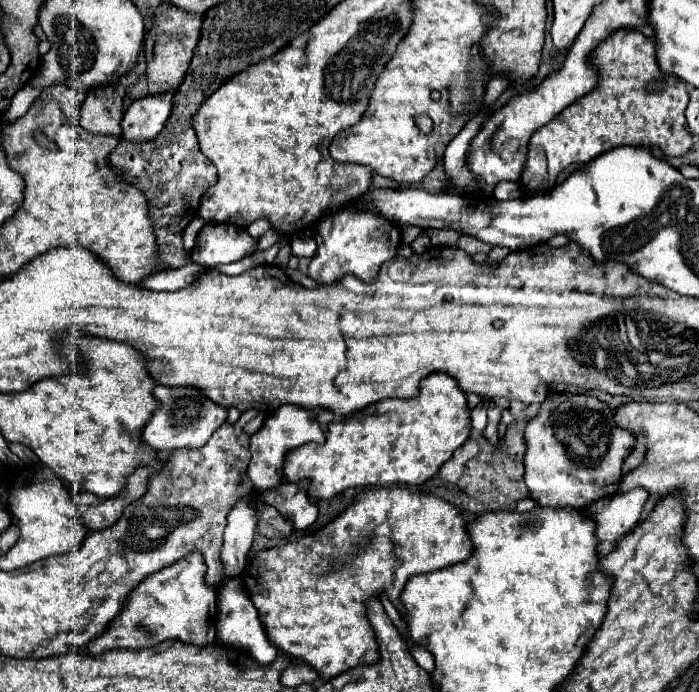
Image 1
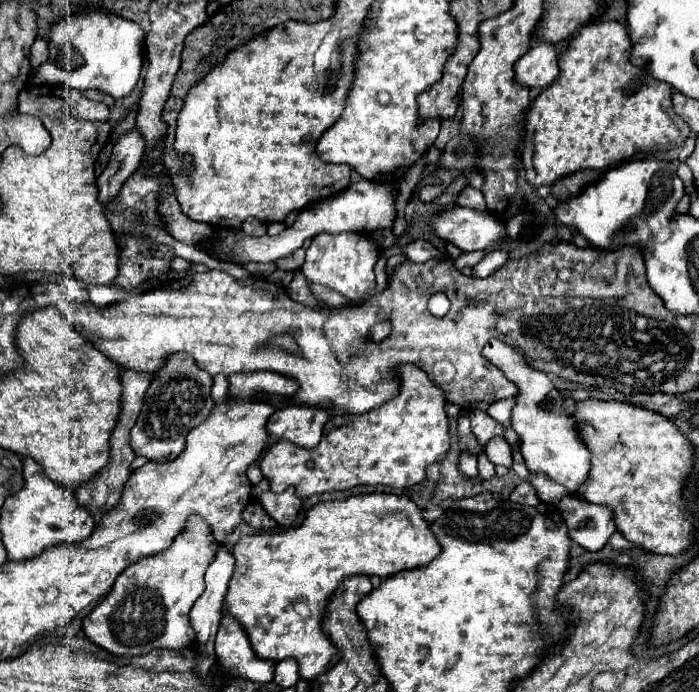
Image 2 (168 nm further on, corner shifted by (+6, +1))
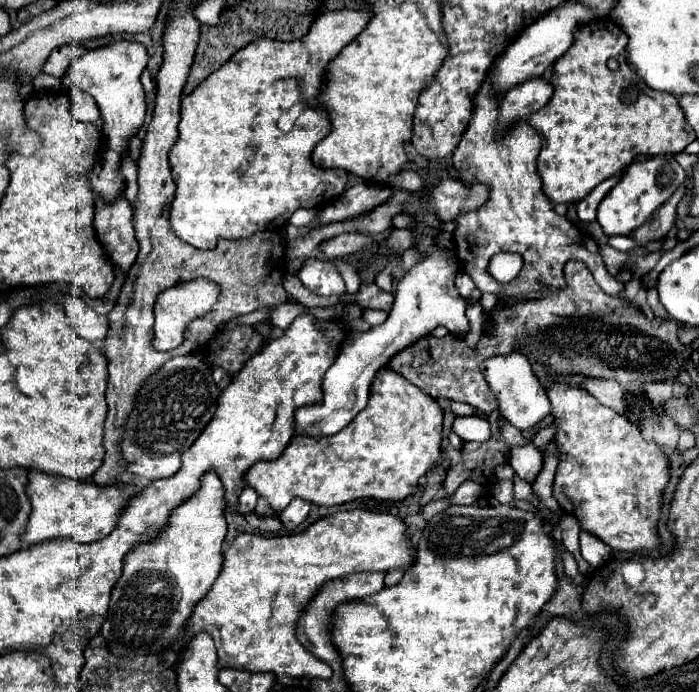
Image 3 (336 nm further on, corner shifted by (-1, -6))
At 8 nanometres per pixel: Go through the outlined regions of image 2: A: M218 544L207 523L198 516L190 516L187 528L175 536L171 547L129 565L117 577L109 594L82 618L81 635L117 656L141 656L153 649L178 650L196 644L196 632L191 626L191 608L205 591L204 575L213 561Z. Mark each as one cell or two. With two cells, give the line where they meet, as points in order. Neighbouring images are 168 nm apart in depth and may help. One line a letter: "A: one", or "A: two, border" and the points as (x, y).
A: one

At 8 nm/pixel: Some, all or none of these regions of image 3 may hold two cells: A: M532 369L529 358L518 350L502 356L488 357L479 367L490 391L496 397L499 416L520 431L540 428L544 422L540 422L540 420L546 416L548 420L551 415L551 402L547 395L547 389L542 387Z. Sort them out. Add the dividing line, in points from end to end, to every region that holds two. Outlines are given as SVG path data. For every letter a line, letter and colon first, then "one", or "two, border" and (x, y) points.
A: one

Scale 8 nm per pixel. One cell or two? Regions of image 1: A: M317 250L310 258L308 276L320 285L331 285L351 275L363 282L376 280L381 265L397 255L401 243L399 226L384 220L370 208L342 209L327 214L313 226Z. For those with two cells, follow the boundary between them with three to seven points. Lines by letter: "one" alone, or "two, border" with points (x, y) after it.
A: one

